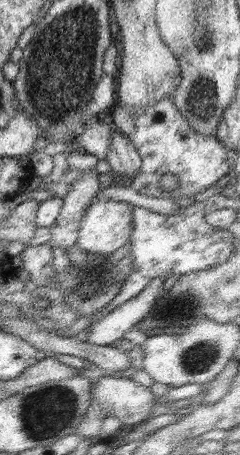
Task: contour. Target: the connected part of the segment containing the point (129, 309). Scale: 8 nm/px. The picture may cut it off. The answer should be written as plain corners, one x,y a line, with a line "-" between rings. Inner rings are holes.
164,276
153,279
139,296
119,305
103,319
90,325
87,342
97,346
111,346
112,343
121,340
125,333
139,325
141,319
152,311
155,299
163,293
162,286
166,279

